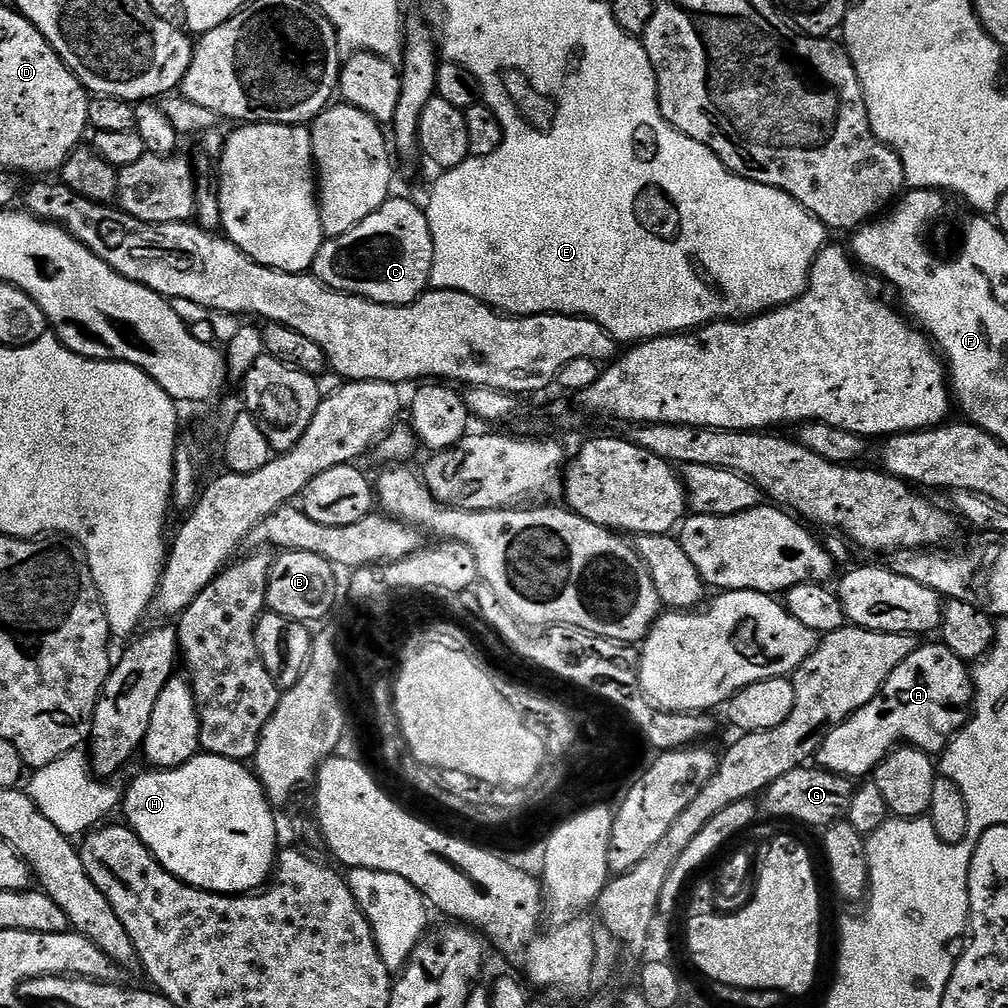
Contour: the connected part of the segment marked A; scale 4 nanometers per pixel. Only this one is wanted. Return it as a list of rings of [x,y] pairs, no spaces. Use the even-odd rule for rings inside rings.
[[[943,642],[935,643],[921,643],[917,646],[914,654],[910,654],[910,658],[906,658],[906,662],[902,662],[902,666],[894,670],[894,674],[890,674],[890,678],[884,683],[884,691],[879,696],[862,706],[862,710],[853,714],[846,723],[830,730],[814,757],[819,767],[835,776],[868,778],[895,748],[911,746],[929,754],[943,752],[949,739],[963,730],[968,723],[974,703],[974,689],[969,665],[960,660],[958,654],[954,654],[954,650],[947,648]]]

